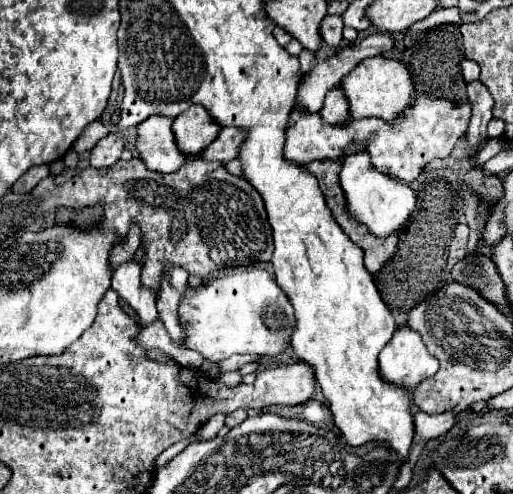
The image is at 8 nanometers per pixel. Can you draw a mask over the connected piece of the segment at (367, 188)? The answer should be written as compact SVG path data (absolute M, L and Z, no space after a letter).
M364 150L344 158L342 172L340 172L340 186L344 190L346 210L348 210L350 218L364 224L368 228L368 232L374 234L376 238L386 238L386 236L402 230L418 202L418 194L408 184L378 172L370 162L368 152L364 152Z

